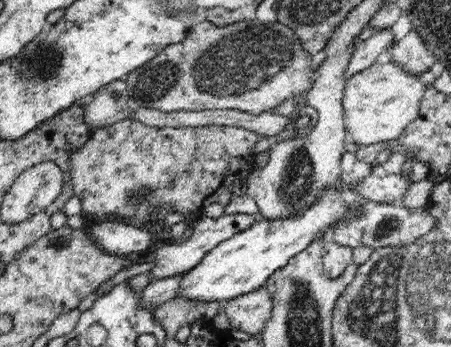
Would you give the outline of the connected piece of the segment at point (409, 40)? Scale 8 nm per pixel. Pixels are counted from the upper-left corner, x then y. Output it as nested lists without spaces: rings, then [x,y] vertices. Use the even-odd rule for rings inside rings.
[[[410,30],[404,38],[397,41],[390,49],[392,62],[397,62],[405,72],[416,75],[428,75],[434,55],[430,55],[424,41],[415,30]]]

